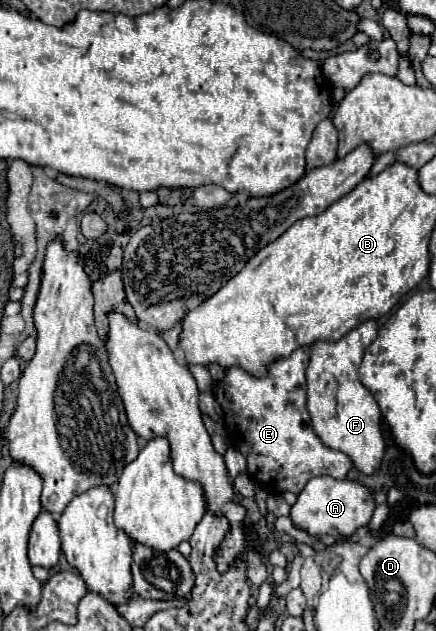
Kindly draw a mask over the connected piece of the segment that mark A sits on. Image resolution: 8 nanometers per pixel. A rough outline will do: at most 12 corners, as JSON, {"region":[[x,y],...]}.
{"region":[[312,477],[290,509],[312,537],[350,537],[376,509],[360,483]]}

